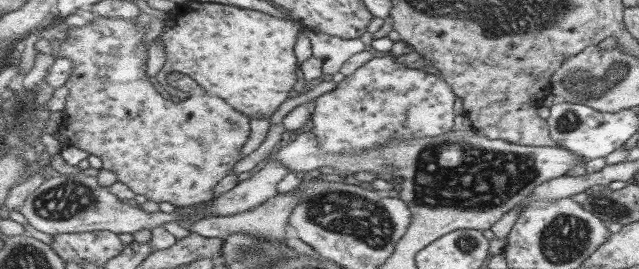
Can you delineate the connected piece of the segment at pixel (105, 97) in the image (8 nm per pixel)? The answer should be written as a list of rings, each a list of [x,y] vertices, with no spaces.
[[[95,16],[88,26],[73,27],[68,41],[60,47],[55,59],[72,61],[72,73],[64,83],[68,89],[63,123],[59,129],[61,143],[70,144],[98,156],[104,168],[115,171],[119,181],[132,192],[154,203],[171,203],[176,208],[211,203],[216,185],[244,157],[241,147],[252,134],[251,117],[237,111],[230,103],[212,95],[198,99],[166,101],[150,83],[146,73],[148,47],[144,45],[146,30],[134,26],[134,19]]]

